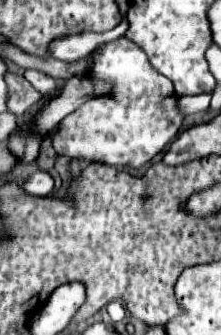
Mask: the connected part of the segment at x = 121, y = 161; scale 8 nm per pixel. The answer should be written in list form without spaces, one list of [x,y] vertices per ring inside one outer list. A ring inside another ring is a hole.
[[[126,37],[98,49],[90,75],[114,81],[114,89],[110,95],[86,101],[80,109],[62,119],[60,131],[52,135],[56,153],[100,161],[120,169],[140,169],[172,141],[184,121],[184,115],[176,107],[178,95],[174,85],[170,79],[150,69],[146,53]],[[110,99],[114,103],[110,103]]]

